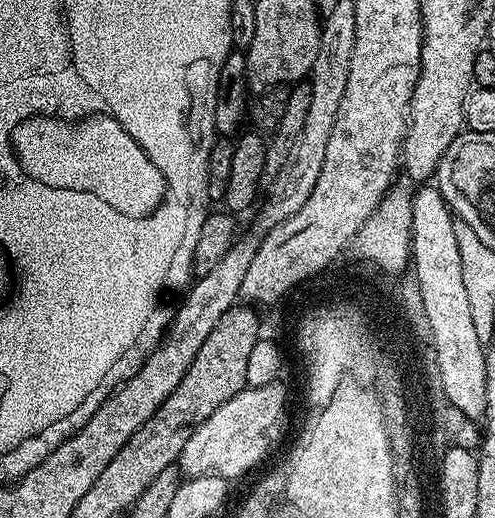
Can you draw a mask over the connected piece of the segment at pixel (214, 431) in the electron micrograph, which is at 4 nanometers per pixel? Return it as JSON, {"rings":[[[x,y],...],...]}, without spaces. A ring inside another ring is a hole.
{"rings":[[[275,381],[264,387],[248,386],[232,399],[226,400],[216,412],[194,430],[190,440],[186,441],[178,461],[180,470],[188,478],[200,478],[204,474],[219,474],[225,480],[233,480],[232,478],[240,478],[243,474],[250,473],[275,448],[276,441],[284,430],[284,405],[287,404],[288,398],[280,385],[279,381]]]}

